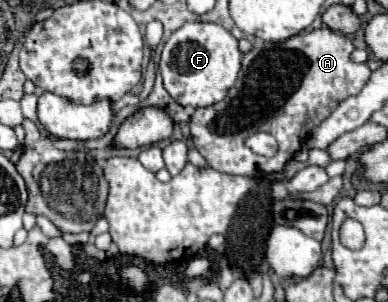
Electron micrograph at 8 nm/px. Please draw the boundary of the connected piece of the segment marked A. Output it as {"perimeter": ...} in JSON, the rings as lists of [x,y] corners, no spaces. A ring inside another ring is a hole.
{"perimeter":[[[330,27],[304,31],[282,43],[260,43],[244,55],[238,81],[226,99],[194,111],[192,145],[220,173],[254,179],[258,173],[282,171],[300,151],[308,133],[330,117],[340,101],[360,93],[368,83],[372,71],[368,65],[358,65],[350,59],[354,49],[354,43],[344,33]],[[258,131],[276,137],[278,153],[274,157],[256,155],[242,145],[246,137]]]}

